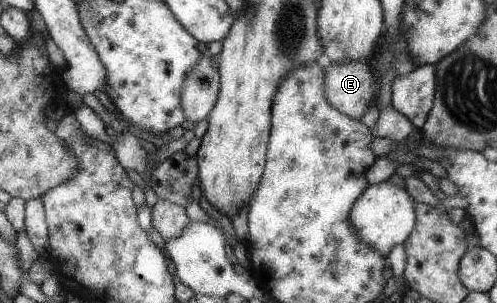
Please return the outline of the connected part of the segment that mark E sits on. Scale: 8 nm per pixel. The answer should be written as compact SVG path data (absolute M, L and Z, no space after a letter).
M323 61L325 94L327 101L340 114L361 120L372 103L374 76L362 62L345 62L339 65Z

